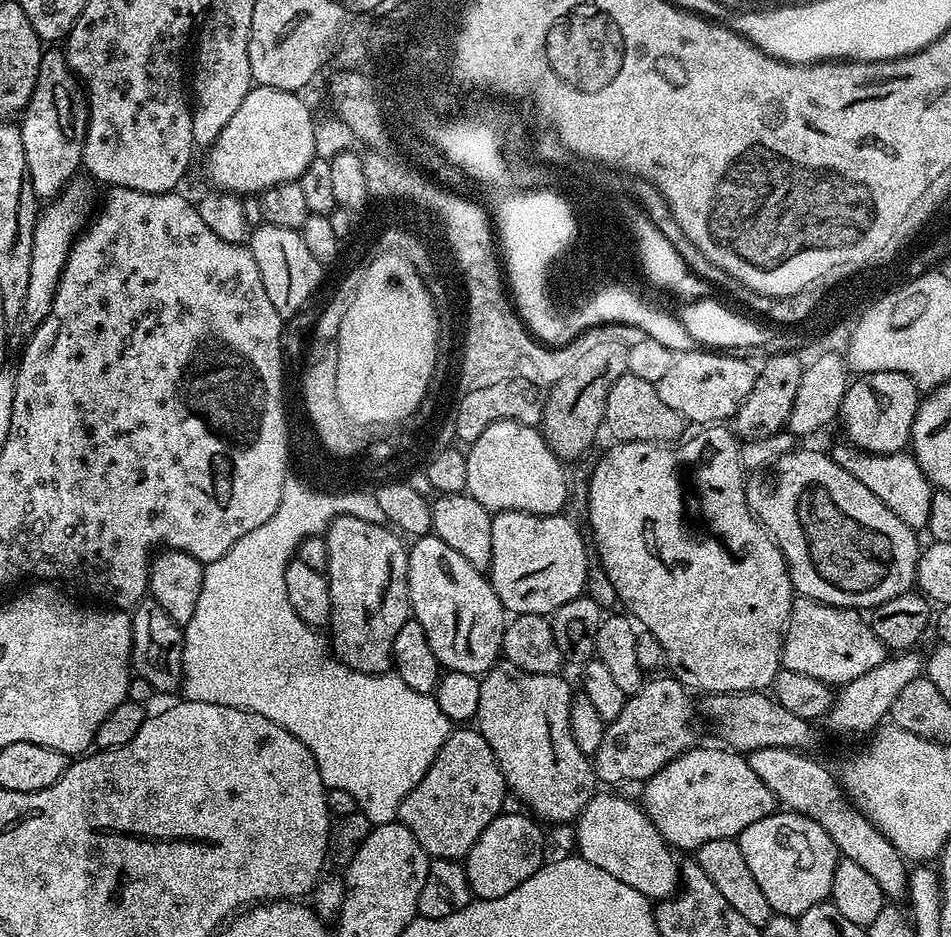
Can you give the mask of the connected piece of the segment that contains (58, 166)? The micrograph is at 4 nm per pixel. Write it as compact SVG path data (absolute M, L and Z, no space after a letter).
M45 51L41 55L34 94L30 94L30 102L23 110L22 119L24 121L19 121L18 127L22 150L26 152L28 181L37 201L47 202L59 196L61 190L72 183L81 171L84 135L88 132L88 101L78 87L76 75L68 67L63 51Z

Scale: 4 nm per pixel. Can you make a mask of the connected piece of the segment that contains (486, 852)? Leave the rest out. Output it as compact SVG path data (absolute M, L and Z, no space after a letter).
M523 811L518 813L504 813L494 818L482 834L478 834L478 842L474 842L468 855L462 863L464 873L470 882L470 890L477 900L493 900L502 898L514 890L514 886L522 886L526 878L530 878L546 863L544 856L544 842L546 846L546 832L539 828L531 815Z

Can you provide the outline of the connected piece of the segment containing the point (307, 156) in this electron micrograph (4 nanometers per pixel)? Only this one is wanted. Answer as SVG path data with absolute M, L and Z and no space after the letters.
M253 86L246 94L242 106L234 113L234 118L226 122L222 134L207 149L204 160L204 172L213 189L235 194L259 194L270 186L287 180L299 180L302 170L310 166L316 157L314 146L314 113L300 101L294 92L283 92L277 88Z

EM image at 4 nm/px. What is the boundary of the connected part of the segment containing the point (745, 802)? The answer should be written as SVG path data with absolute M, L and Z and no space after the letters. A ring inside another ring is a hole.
M697 746L674 758L642 784L642 807L673 849L701 848L706 842L739 837L746 826L777 811L776 796L750 770L747 755L727 747Z

